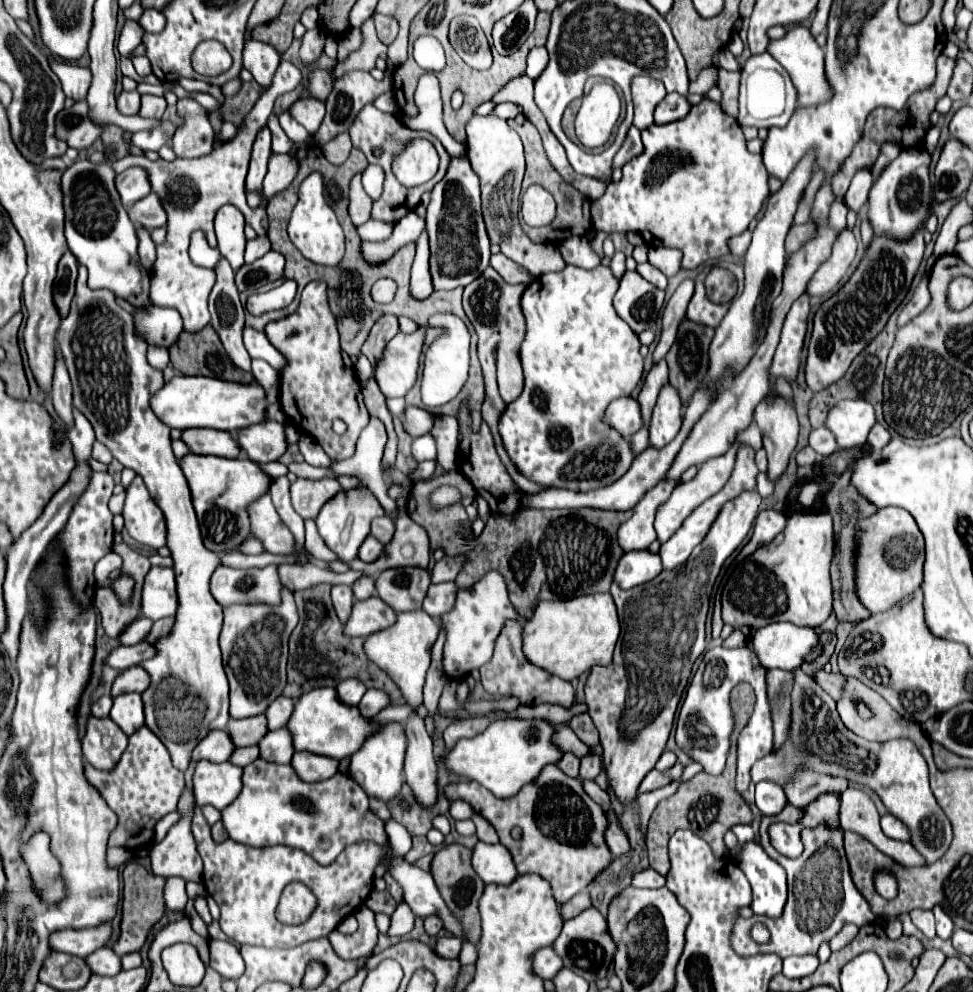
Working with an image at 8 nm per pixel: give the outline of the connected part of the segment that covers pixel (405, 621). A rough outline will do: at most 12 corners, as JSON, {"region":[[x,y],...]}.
{"region":[[424,610],[368,636],[368,658],[422,704],[440,632]]}

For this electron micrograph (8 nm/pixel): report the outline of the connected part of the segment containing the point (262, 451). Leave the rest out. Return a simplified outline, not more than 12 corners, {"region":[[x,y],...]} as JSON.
{"region":[[276,420],[244,428],[236,440],[260,464],[276,462],[288,448]]}

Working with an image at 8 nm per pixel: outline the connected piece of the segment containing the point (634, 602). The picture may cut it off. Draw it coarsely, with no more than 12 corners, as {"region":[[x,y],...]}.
{"region":[[724,504],[686,564],[610,588],[586,706],[622,804],[666,748],[714,582],[760,514]]}

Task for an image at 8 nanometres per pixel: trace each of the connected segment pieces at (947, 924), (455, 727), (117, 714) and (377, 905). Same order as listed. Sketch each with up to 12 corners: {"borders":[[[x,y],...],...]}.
{"borders":[[[936,904],[932,912],[936,916],[938,938],[950,938],[954,922]],[[454,720],[444,730],[446,748],[452,750],[460,738],[474,738],[496,720]],[[142,696],[114,698],[110,718],[130,736],[144,724]],[[370,892],[366,904],[372,912],[392,916],[396,900],[384,892]]]}

